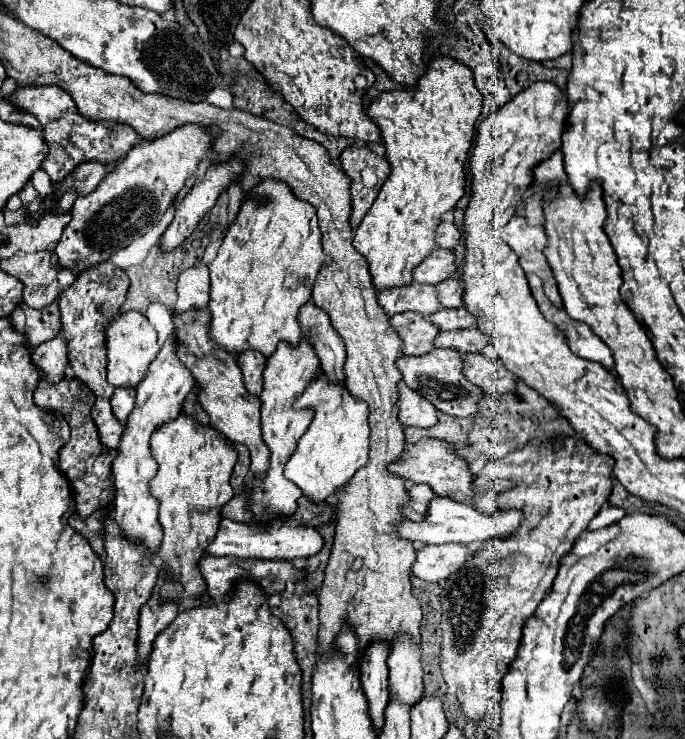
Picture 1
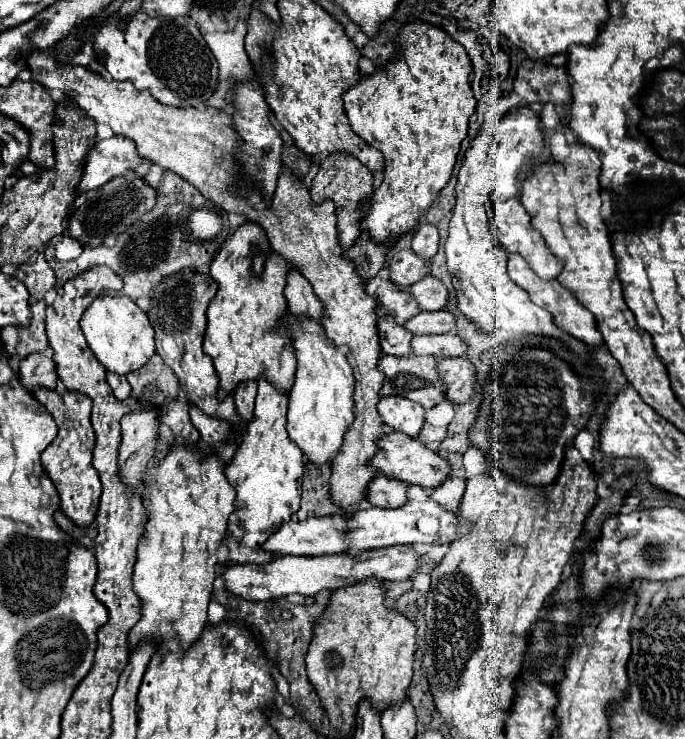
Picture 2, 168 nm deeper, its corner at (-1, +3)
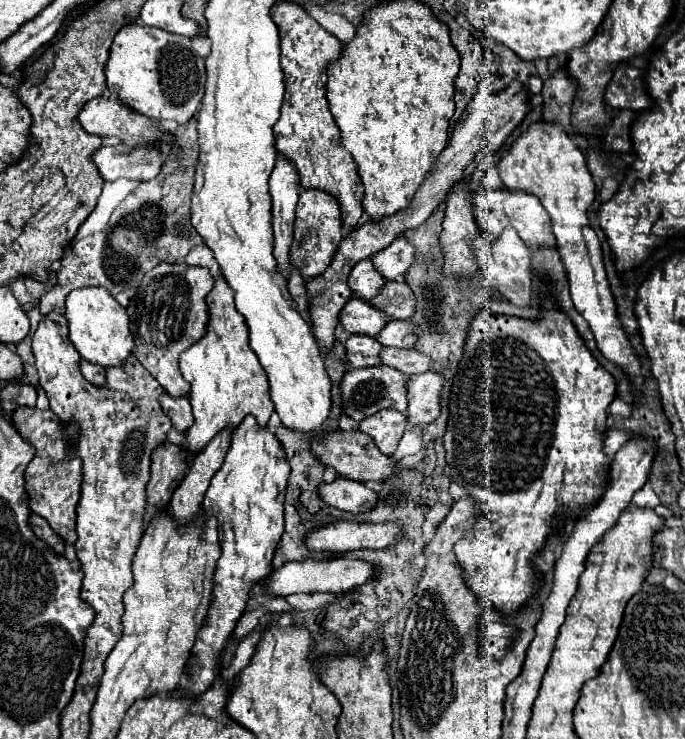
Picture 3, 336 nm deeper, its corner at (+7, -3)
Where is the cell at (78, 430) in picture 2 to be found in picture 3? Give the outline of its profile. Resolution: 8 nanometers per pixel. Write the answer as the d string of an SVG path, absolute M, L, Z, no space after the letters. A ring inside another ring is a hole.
M18 407L12 415L14 425L20 435L28 439L36 447L36 455L26 467L26 491L30 495L30 509L36 515L42 515L52 529L64 537L66 545L76 543L76 505L80 501L80 485L82 485L82 463L80 457L72 457L70 451L76 447L76 439L80 435L80 427L76 421L60 423L52 409L36 409L36 407Z

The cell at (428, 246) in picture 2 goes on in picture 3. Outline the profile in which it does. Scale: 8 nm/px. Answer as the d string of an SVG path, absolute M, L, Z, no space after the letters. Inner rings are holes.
M400 237L392 245L388 245L384 251L374 255L372 261L376 263L376 269L386 279L392 281L402 277L408 271L408 267L414 263L414 257L416 257L416 247L412 247L412 243L406 241L406 237Z

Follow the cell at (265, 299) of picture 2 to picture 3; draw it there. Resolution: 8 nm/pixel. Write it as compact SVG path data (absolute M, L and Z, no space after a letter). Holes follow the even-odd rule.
M222 273L214 279L214 289L206 297L208 327L206 335L180 355L180 371L190 383L190 405L194 413L194 425L186 433L186 445L192 455L198 453L220 429L236 427L246 415L254 415L258 425L264 427L274 411L270 399L268 375L258 363L256 353L248 343L248 325L244 315L236 311L232 289Z

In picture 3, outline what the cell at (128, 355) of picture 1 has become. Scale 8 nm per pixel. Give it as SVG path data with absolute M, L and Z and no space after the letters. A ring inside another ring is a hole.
M84 287L76 289L66 299L66 319L70 327L70 341L82 357L80 371L82 375L98 387L106 385L106 369L104 367L120 367L132 355L134 339L130 333L130 319L126 309L104 289L104 287Z

